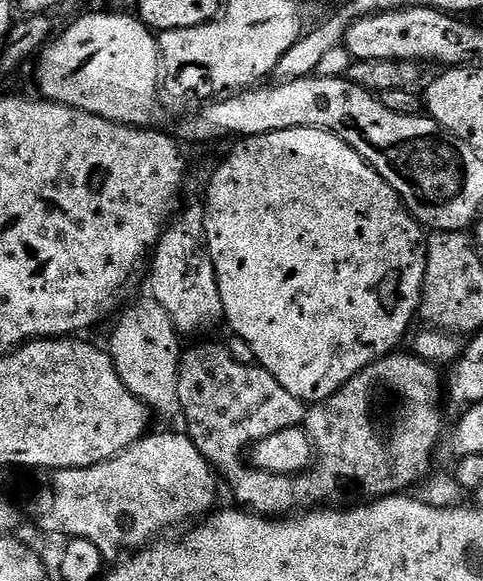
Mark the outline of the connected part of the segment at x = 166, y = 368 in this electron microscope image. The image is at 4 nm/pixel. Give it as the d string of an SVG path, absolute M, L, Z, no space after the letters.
M154 300L139 302L136 306L131 306L119 318L119 323L115 326L115 331L111 334L111 346L109 353L113 364L117 368L117 376L129 388L137 400L141 400L152 411L155 410L175 410L178 407L178 376L180 368L181 347L179 348L181 335L165 312L165 308Z

